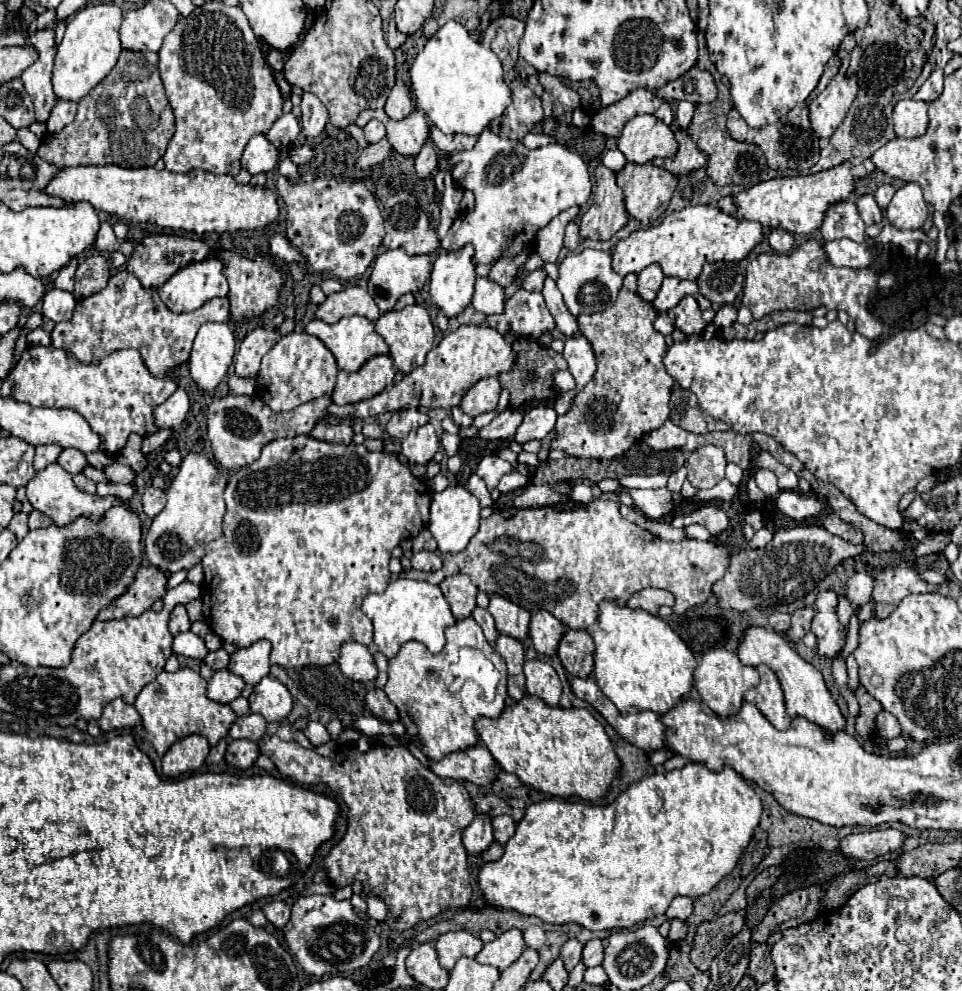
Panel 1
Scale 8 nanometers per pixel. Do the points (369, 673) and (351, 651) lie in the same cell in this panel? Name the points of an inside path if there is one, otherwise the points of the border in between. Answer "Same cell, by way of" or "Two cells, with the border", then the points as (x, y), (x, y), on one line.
Same cell, by way of (362, 659)

